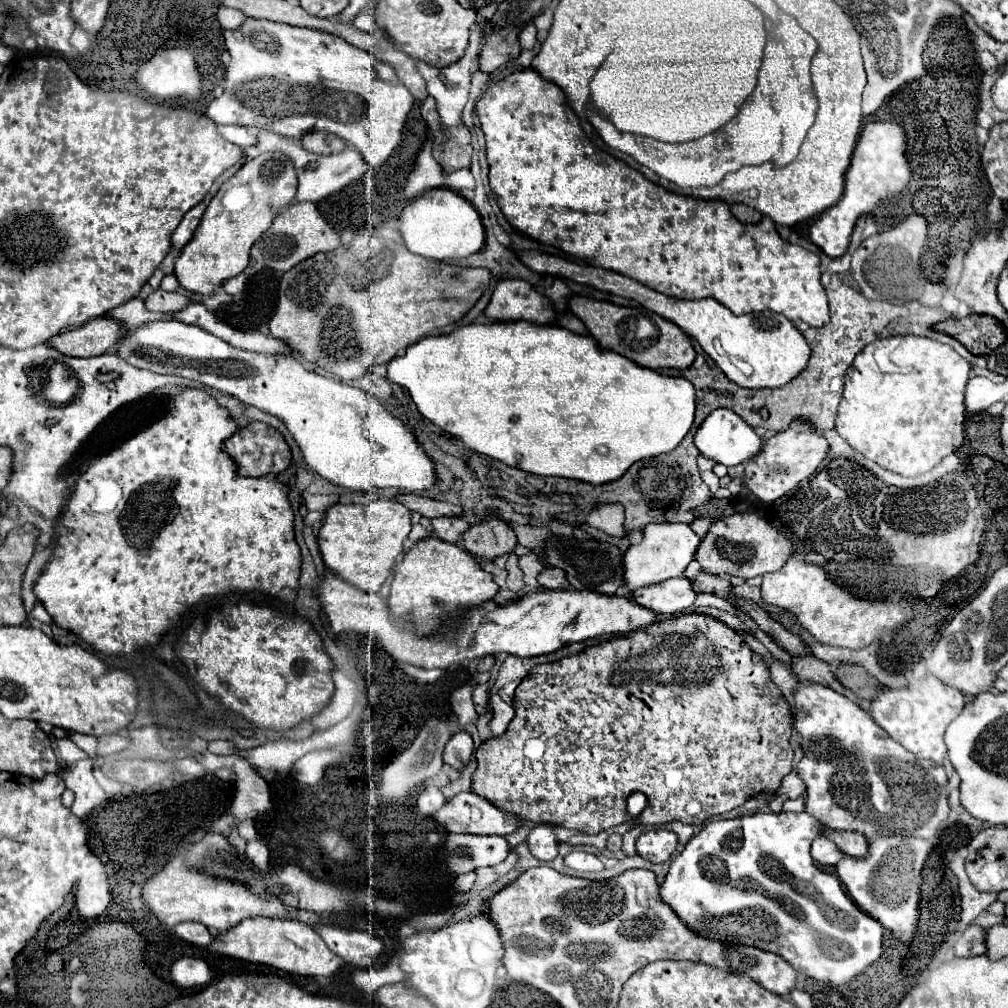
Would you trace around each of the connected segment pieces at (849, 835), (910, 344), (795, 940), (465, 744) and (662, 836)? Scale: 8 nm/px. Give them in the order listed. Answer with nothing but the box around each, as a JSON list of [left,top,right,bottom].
[[825,828,867,858],[835,336,971,476],[661,812,883,986],[443,732,473,768],[637,830,679,864]]

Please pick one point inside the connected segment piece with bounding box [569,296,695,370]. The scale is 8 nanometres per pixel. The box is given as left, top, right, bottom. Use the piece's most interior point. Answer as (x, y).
(647, 338)

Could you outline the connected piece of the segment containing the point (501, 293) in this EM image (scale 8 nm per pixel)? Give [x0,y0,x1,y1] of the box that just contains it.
[485,280,553,324]

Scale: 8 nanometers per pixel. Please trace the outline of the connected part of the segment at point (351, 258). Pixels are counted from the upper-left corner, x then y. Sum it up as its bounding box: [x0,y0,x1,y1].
[269,228,489,380]

